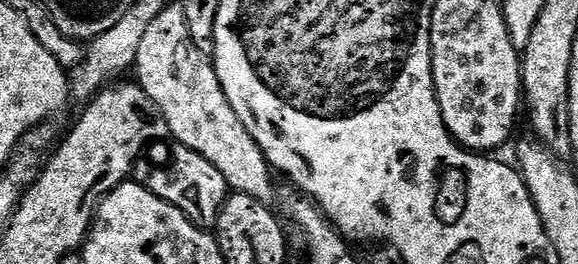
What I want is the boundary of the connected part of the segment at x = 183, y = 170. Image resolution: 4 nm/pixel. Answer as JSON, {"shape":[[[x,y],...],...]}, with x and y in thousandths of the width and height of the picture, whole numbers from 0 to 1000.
{"shape":[[[317,557],[299,568],[298,614],[266,644],[253,674],[254,708],[266,739],[273,739],[273,754],[308,784],[308,799],[327,822],[334,852],[355,875],[365,871],[384,799],[388,761],[398,739],[391,678],[384,648],[377,648],[377,633],[363,617],[363,602],[349,602],[349,587],[343,587],[336,568]]]}

